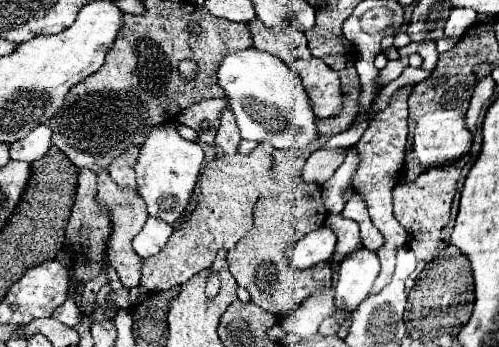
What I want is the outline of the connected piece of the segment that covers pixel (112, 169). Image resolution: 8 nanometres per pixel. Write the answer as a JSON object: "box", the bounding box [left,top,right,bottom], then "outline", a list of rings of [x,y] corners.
{"box":[108,147,138,189],"outline":[[[128,147],[122,155],[118,155],[112,165],[108,167],[110,177],[122,185],[122,187],[132,187],[136,189],[136,173],[134,173],[134,163],[138,157],[138,147]]]}

